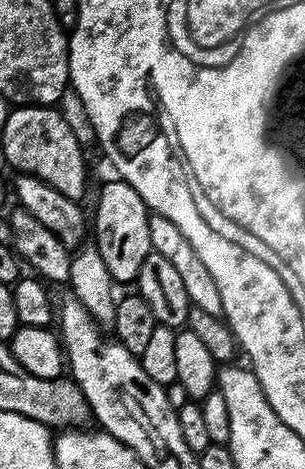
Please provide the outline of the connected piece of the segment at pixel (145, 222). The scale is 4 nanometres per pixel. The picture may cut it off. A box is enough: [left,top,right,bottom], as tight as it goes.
[93,178,151,286]

